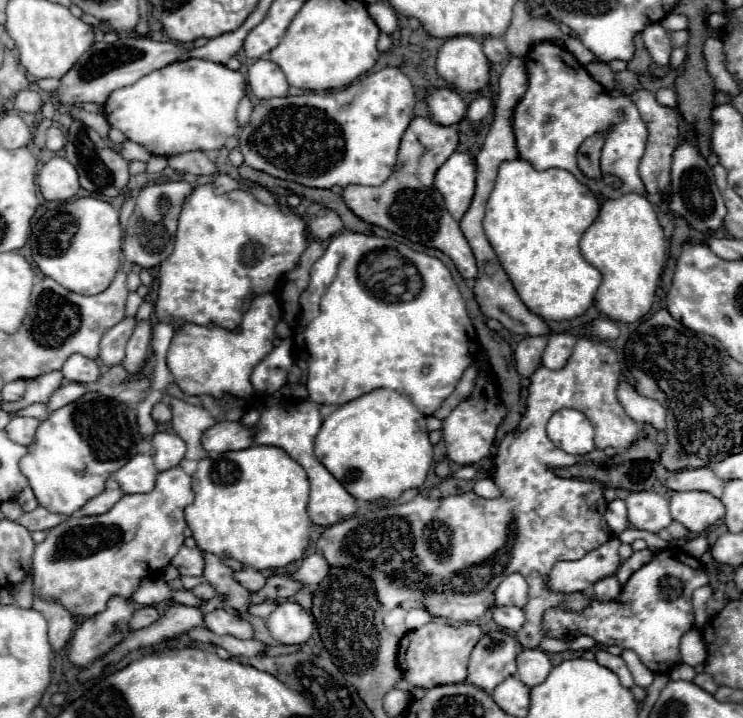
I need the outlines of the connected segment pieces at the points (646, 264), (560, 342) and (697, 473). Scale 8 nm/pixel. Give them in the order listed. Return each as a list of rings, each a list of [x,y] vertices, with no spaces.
[[[626,193],[618,199],[606,199],[596,221],[582,235],[580,251],[604,277],[596,291],[598,311],[614,321],[634,323],[652,309],[656,285],[666,261],[666,245],[654,205],[646,195]]]
[[[550,333],[548,345],[542,353],[542,365],[548,369],[560,369],[568,361],[572,349],[576,345],[576,337],[570,333]]]
[[[700,467],[700,469],[684,469],[678,473],[672,473],[666,481],[666,487],[674,491],[706,491],[714,497],[722,495],[724,489],[724,479],[718,479],[710,467]]]

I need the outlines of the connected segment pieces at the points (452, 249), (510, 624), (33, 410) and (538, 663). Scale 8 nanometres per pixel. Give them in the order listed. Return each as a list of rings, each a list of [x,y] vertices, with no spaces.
[[[414,117],[402,137],[398,163],[388,181],[382,183],[380,187],[346,185],[342,199],[348,205],[348,209],[352,209],[352,213],[364,219],[366,223],[384,227],[390,233],[406,237],[414,243],[440,249],[454,261],[464,279],[474,279],[478,275],[478,269],[472,249],[466,237],[462,235],[458,221],[454,221],[452,215],[448,213],[442,195],[434,189],[434,175],[438,167],[456,151],[456,147],[458,131],[454,127],[444,127],[434,123],[432,119]]]
[[[494,607],[494,621],[502,629],[510,629],[516,633],[526,623],[526,615],[518,607]]]
[[[34,403],[34,405],[24,407],[22,411],[18,411],[18,415],[28,415],[28,417],[36,417],[36,419],[44,421],[52,415],[52,411],[46,407],[46,403]]]
[[[524,649],[516,657],[516,665],[518,665],[520,681],[528,687],[534,687],[534,685],[542,683],[552,669],[552,665],[548,661],[548,655],[542,649]]]

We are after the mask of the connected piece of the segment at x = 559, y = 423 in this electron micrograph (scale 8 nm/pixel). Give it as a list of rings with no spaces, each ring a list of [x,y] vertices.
[[[578,409],[556,411],[546,427],[550,441],[570,455],[586,455],[594,451],[594,427]]]

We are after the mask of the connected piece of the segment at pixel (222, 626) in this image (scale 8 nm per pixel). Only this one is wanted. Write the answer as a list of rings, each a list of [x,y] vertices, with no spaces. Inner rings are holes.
[[[214,609],[214,611],[206,613],[204,623],[210,631],[214,631],[218,635],[232,635],[238,639],[252,639],[254,637],[254,629],[252,629],[250,621],[238,613],[232,613],[232,611]]]

